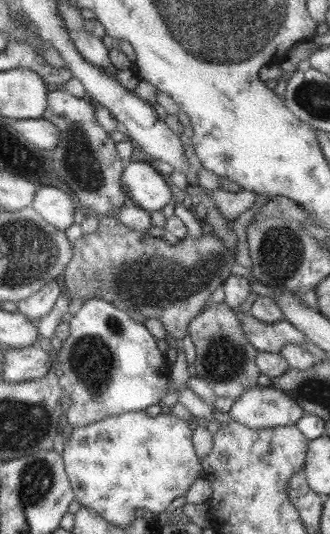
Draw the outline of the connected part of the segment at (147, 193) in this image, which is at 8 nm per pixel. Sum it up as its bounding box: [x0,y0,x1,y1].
[119,162,170,212]

